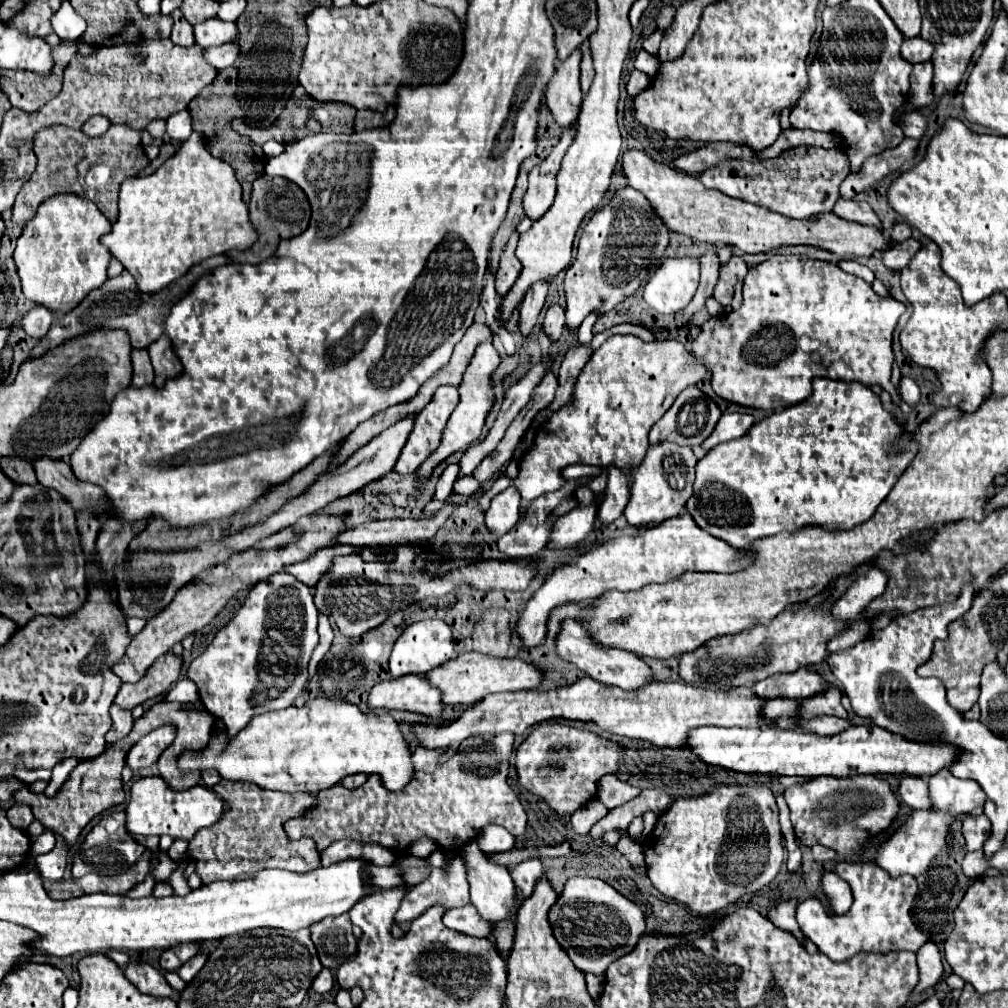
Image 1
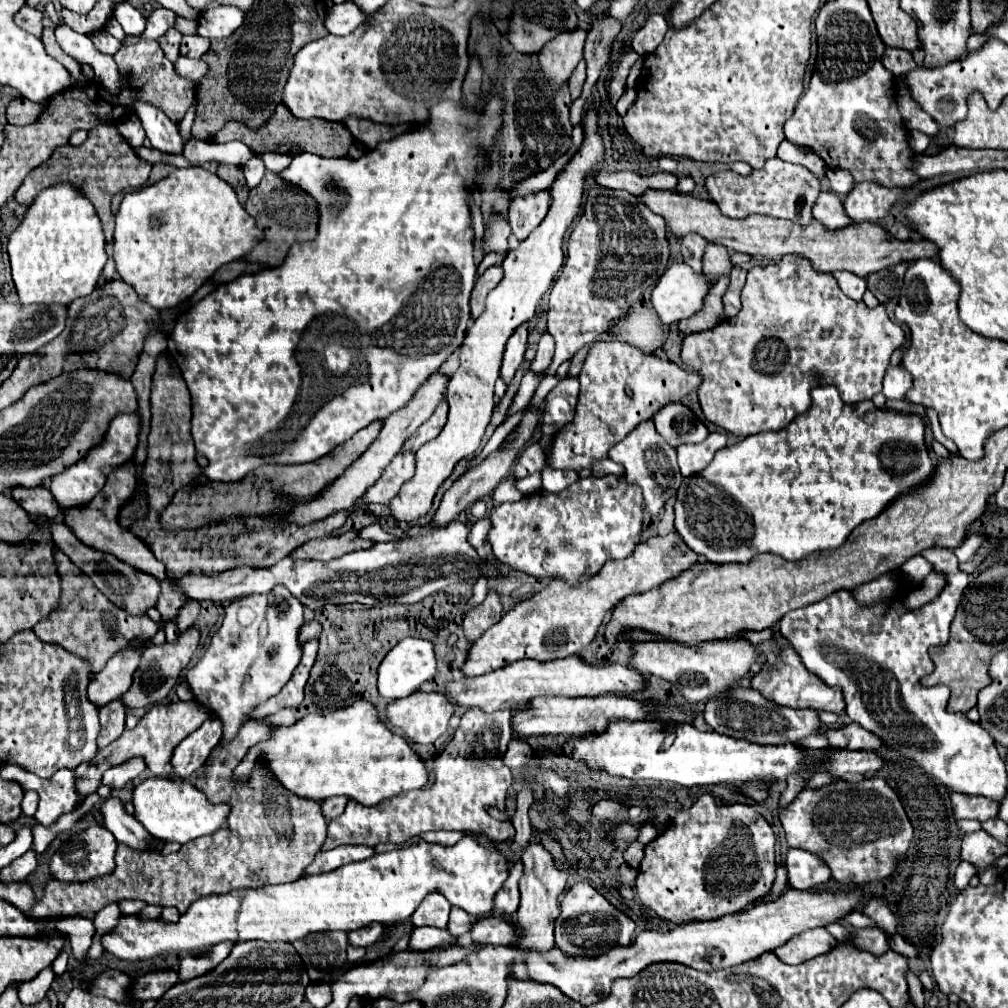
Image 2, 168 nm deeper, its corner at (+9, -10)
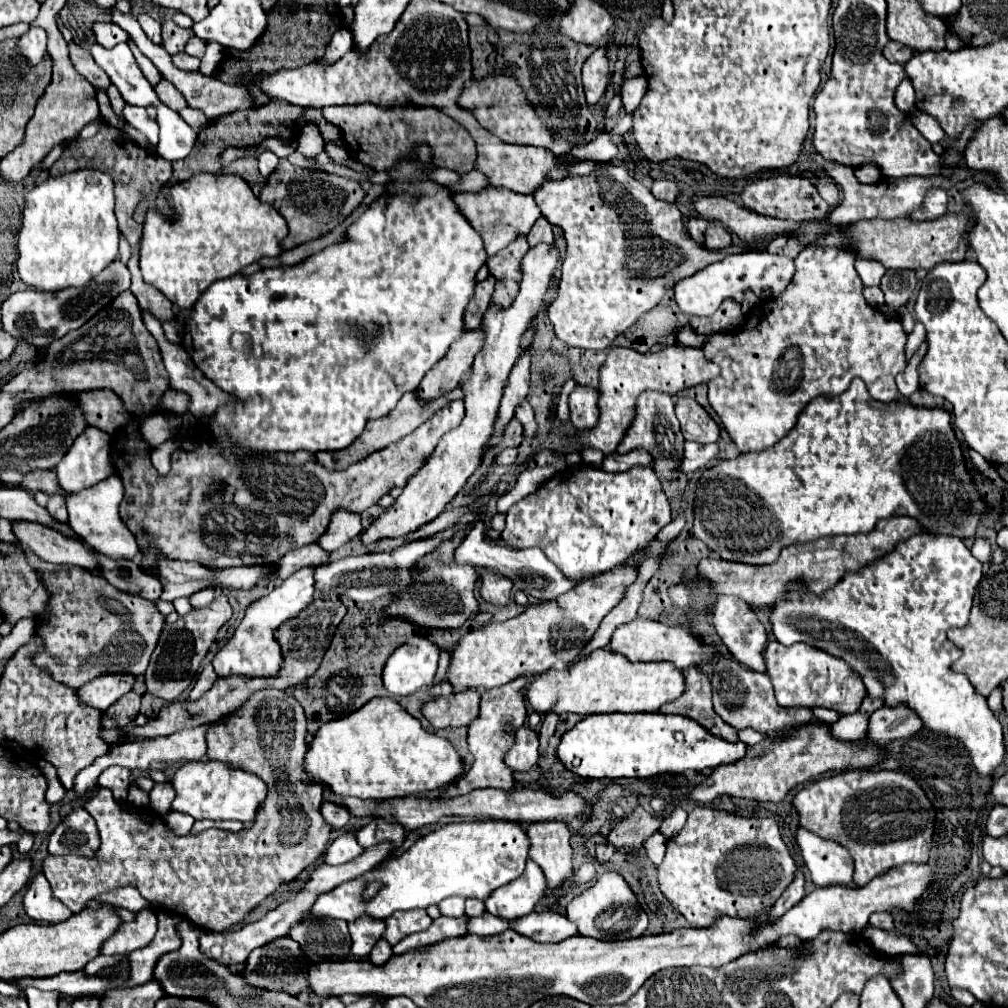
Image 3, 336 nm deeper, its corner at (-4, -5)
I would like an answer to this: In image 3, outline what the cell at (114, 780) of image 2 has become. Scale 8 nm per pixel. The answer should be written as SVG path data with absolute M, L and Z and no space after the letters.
M121 766L105 768L105 774L101 774L101 786L109 788L117 798L117 802L127 800L125 790L129 788L129 784L131 784L131 770L125 770Z

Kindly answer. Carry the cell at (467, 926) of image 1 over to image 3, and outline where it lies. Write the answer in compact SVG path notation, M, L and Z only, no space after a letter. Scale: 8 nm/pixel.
M555 910L531 912L523 918L517 918L513 928L537 942L563 942L565 938L579 936L577 926L573 926L565 914L559 914Z

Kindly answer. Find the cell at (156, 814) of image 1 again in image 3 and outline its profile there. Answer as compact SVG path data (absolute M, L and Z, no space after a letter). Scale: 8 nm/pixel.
M203 758L201 762L185 762L171 784L177 792L173 800L173 810L193 816L195 820L239 820L239 822L253 822L261 802L265 800L267 786L255 774L249 774L241 768L231 768L223 762L213 762Z

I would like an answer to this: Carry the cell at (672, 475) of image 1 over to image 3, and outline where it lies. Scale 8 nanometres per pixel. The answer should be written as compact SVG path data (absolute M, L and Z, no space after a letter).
M645 390L637 398L637 414L633 418L633 426L629 426L629 434L625 434L625 438L621 440L619 450L635 450L635 448L647 450L651 456L655 456L655 462L653 462L655 474L663 478L663 476L671 476L671 472L679 468L681 456L683 456L683 442L685 438L679 430L673 396L661 394L655 390Z

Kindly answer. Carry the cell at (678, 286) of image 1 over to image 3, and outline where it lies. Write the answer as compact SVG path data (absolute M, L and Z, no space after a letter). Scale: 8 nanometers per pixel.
M749 250L741 254L729 254L727 258L709 264L701 272L683 278L675 284L675 302L687 316L711 316L723 300L741 298L743 292L751 290L759 300L773 300L785 292L795 274L795 262L781 254L769 254L767 250Z

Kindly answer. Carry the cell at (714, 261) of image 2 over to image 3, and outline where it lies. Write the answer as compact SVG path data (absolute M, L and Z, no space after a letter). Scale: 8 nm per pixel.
M709 222L709 226L705 228L705 246L719 250L719 248L729 246L729 242L733 242L729 230L721 226L721 222Z

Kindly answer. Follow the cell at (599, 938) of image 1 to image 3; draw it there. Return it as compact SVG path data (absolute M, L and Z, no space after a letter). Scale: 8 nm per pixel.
M605 872L593 886L583 890L577 898L567 904L567 918L579 926L581 936L597 940L627 940L639 938L647 930L649 918L639 906L633 890L619 872Z

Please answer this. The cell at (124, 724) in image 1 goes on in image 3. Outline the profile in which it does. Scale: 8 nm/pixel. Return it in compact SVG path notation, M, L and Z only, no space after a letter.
M131 690L129 694L125 694L125 698L119 698L113 706L109 706L109 710L103 712L101 716L101 726L105 730L111 728L127 728L135 716L139 714L139 696Z

